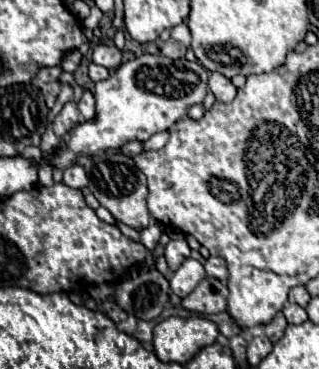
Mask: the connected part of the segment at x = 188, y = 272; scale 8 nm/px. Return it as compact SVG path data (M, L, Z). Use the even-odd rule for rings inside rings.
M189 257L187 261L183 261L183 263L179 265L177 271L173 271L173 275L171 275L171 279L169 279L169 285L171 285L171 291L173 291L175 295L185 297L185 295L189 295L189 293L197 287L197 283L199 283L203 277L205 277L203 265L201 265L199 261L195 261L195 259Z

